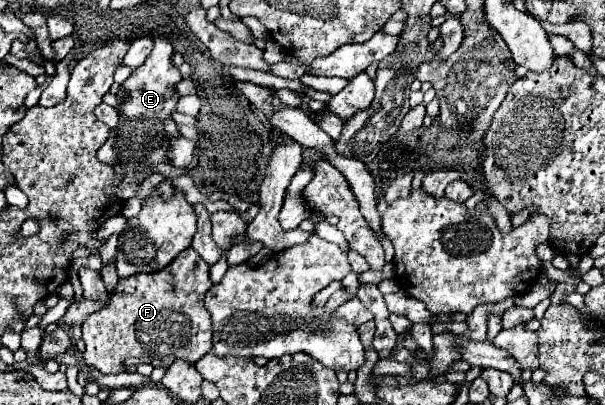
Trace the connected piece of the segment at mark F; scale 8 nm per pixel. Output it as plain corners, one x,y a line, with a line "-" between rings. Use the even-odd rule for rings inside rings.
186,248
180,252
166,268
154,270
150,274
136,274
132,278
118,280
110,304
94,314
90,314
82,324
82,338
86,344
84,364
102,374
120,374
130,366
152,364
154,368
168,368
176,358
186,362
198,362
204,354
212,350
212,320
204,306
204,296
212,288
210,266
196,254
196,250

